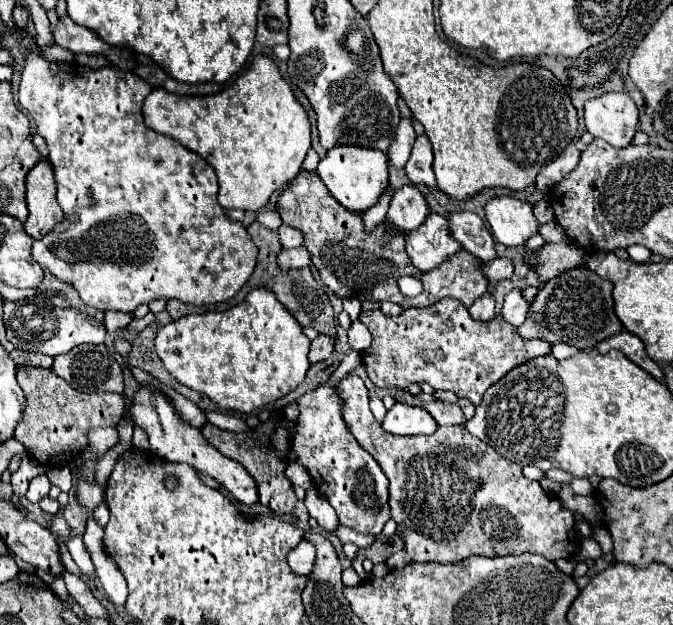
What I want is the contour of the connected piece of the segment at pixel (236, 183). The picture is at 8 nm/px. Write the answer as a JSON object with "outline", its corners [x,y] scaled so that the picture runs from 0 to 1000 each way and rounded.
{"outline":[[[380,90],[371,109],[360,115],[345,138],[324,150],[306,154],[267,154],[253,150],[241,141],[226,144],[211,170],[214,198],[238,214],[250,214],[273,237],[291,243],[318,269],[324,282],[324,326],[357,336],[386,336],[398,317],[416,304],[422,294],[437,288],[449,272],[455,243],[461,240],[461,195],[452,173],[437,157],[431,138],[419,128],[413,106],[401,90]]]}

